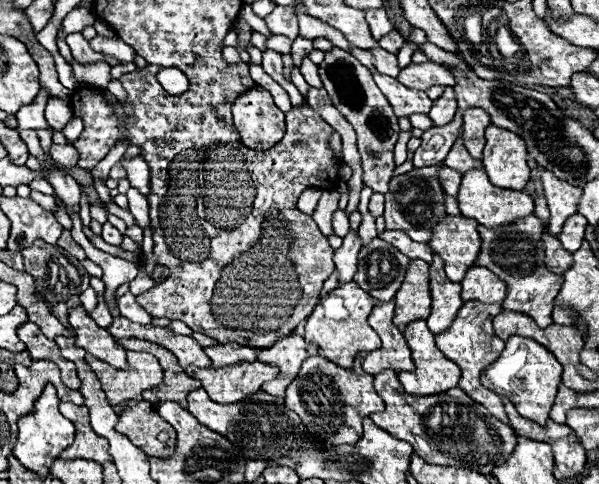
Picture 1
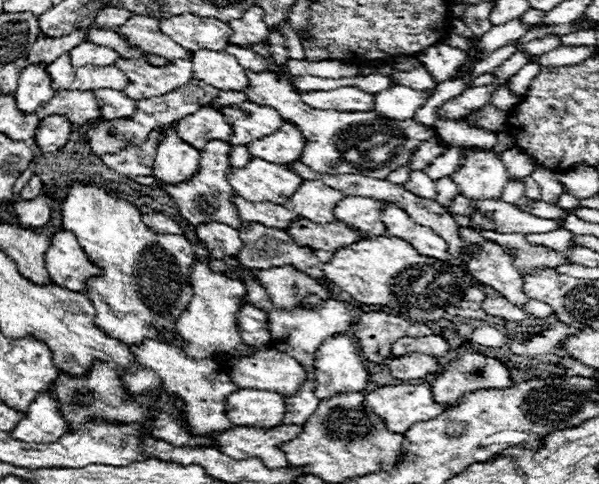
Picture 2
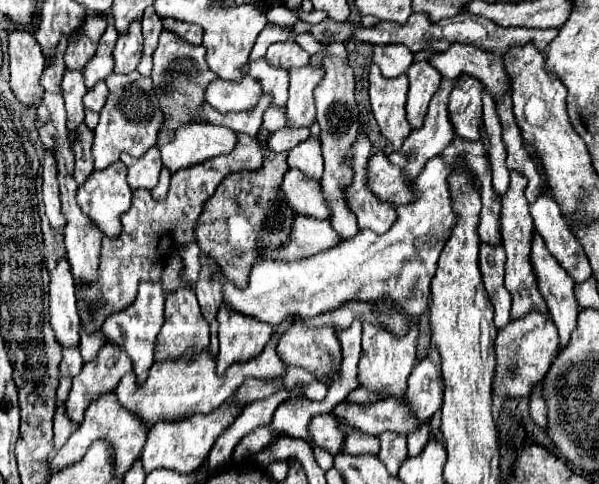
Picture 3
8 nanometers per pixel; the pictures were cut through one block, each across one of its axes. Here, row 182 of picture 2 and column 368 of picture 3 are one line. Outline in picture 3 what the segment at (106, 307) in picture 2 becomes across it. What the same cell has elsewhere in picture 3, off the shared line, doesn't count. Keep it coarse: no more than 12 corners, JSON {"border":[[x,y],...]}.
{"border":[[370,66],[370,108],[394,152],[410,134],[406,74]]}

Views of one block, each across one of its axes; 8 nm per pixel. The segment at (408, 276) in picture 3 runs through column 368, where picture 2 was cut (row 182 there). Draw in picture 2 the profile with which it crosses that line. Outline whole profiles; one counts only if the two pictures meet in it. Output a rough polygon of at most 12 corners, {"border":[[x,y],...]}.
{"border":[[252,158],[230,168],[230,186],[248,202],[284,204],[302,178]]}

